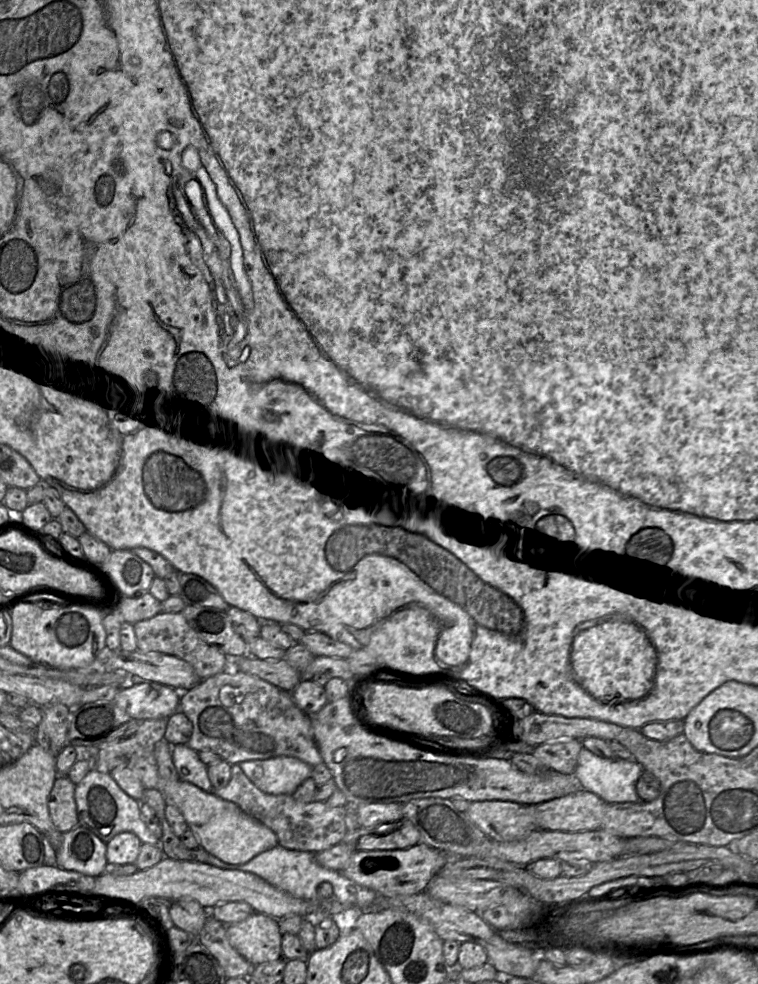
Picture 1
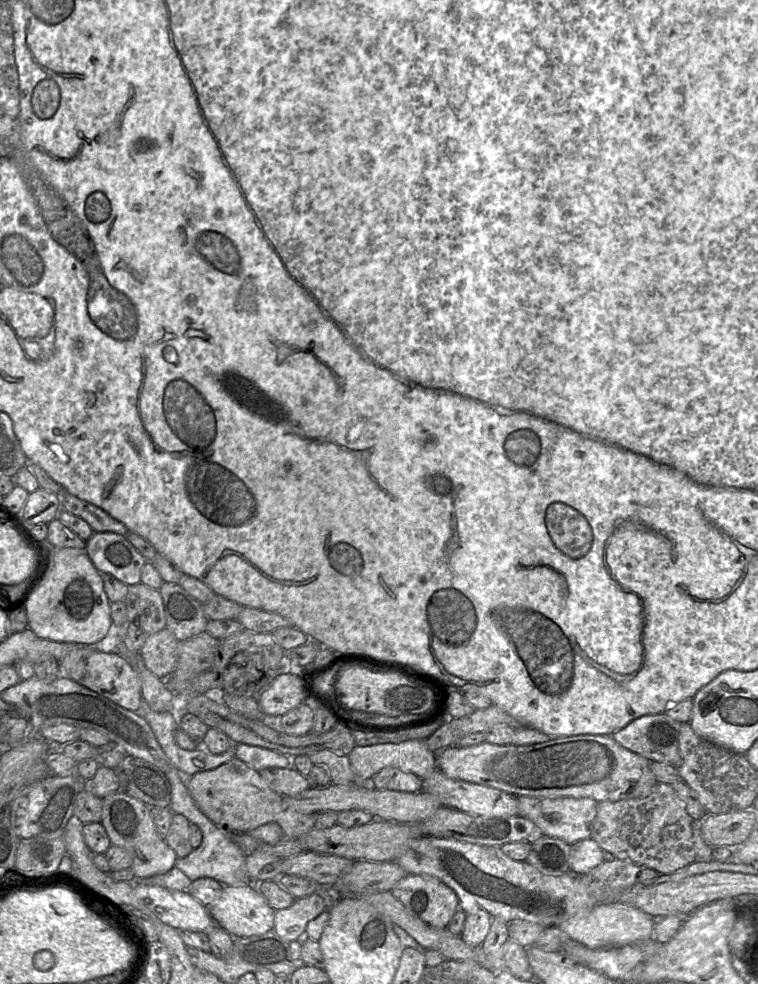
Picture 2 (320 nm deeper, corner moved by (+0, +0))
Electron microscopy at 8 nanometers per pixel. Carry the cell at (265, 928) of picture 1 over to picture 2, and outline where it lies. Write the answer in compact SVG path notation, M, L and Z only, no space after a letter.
M249 883L224 886L220 896L206 907L216 925L221 927L234 938L244 938L265 934L273 930L275 910L273 910L256 884Z

